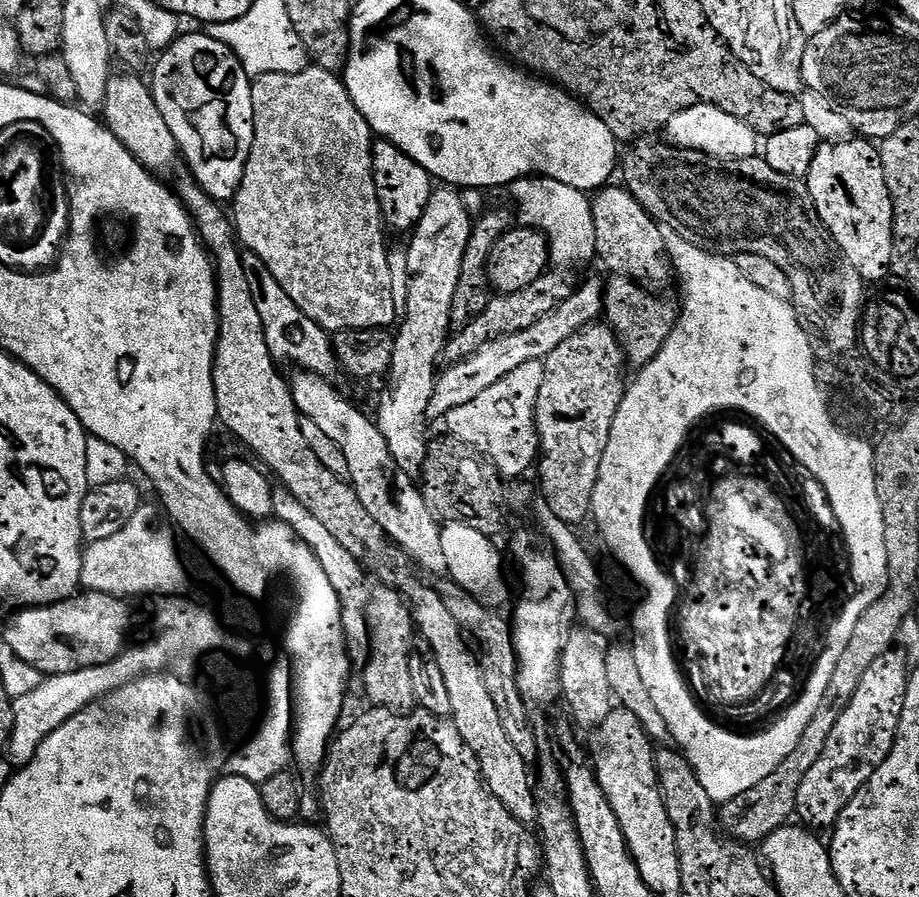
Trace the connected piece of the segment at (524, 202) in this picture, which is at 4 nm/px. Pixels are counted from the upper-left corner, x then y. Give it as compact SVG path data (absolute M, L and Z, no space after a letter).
M548 176L517 180L511 185L510 192L516 199L515 211L519 223L544 234L544 239L548 241L548 255L557 269L568 270L571 264L580 264L588 259L591 261L595 257L596 235L592 204L585 193Z

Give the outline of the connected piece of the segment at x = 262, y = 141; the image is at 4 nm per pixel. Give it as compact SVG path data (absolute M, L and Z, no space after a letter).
M315 66L303 68L298 74L262 74L252 80L252 101L254 102L254 142L250 150L250 158L244 167L240 188L230 204L239 243L247 251L262 258L262 262L266 262L266 270L270 270L278 286L282 286L282 290L286 290L286 294L290 294L290 298L294 298L294 302L301 310L325 332L335 334L367 328L391 329L398 320L398 297L392 293L392 275L388 261L390 247L388 248L387 242L384 241L386 225L380 210L376 179L372 169L374 133L366 118L362 118L358 106L354 106L343 79L335 72L327 72Z

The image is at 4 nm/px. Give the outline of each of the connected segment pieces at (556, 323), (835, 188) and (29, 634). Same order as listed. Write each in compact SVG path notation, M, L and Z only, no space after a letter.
M588 280L584 285L577 287L550 314L545 314L534 326L526 330L518 330L518 334L506 334L502 338L494 338L482 346L482 350L474 350L470 358L466 358L457 364L449 364L436 377L434 394L428 403L428 416L447 417L450 410L458 406L466 406L466 402L474 402L482 390L490 390L494 382L502 382L506 374L514 374L518 366L526 366L526 362L539 360L543 362L552 350L557 349L566 338L576 334L583 327L593 322L599 321L604 308L604 285L605 281Z
M867 138L821 143L806 177L808 193L840 252L865 282L884 280L893 267L892 199L880 161L880 149Z
M81 591L67 600L43 606L28 606L4 628L3 647L29 663L45 677L70 674L80 668L104 664L120 655L128 632L128 608L119 596Z

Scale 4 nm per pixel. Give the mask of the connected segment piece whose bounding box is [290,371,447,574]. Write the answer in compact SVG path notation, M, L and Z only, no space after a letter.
M301 371L295 375L291 377L290 389L297 412L307 423L308 420L312 423L311 427L315 431L338 446L349 467L348 481L366 512L418 568L420 566L430 572L445 573L446 556L442 553L441 527L426 506L421 489L417 485L415 487L411 479L400 477L399 468L386 446L386 438L374 423L373 417L363 416L354 405L328 385L331 383L325 377Z

